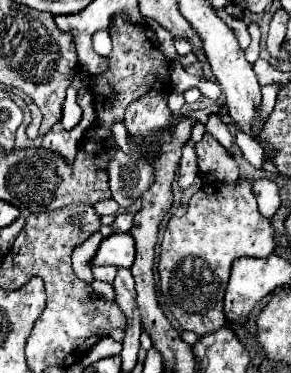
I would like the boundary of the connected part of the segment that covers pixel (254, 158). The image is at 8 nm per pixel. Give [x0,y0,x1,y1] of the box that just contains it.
[221,115,265,168]

